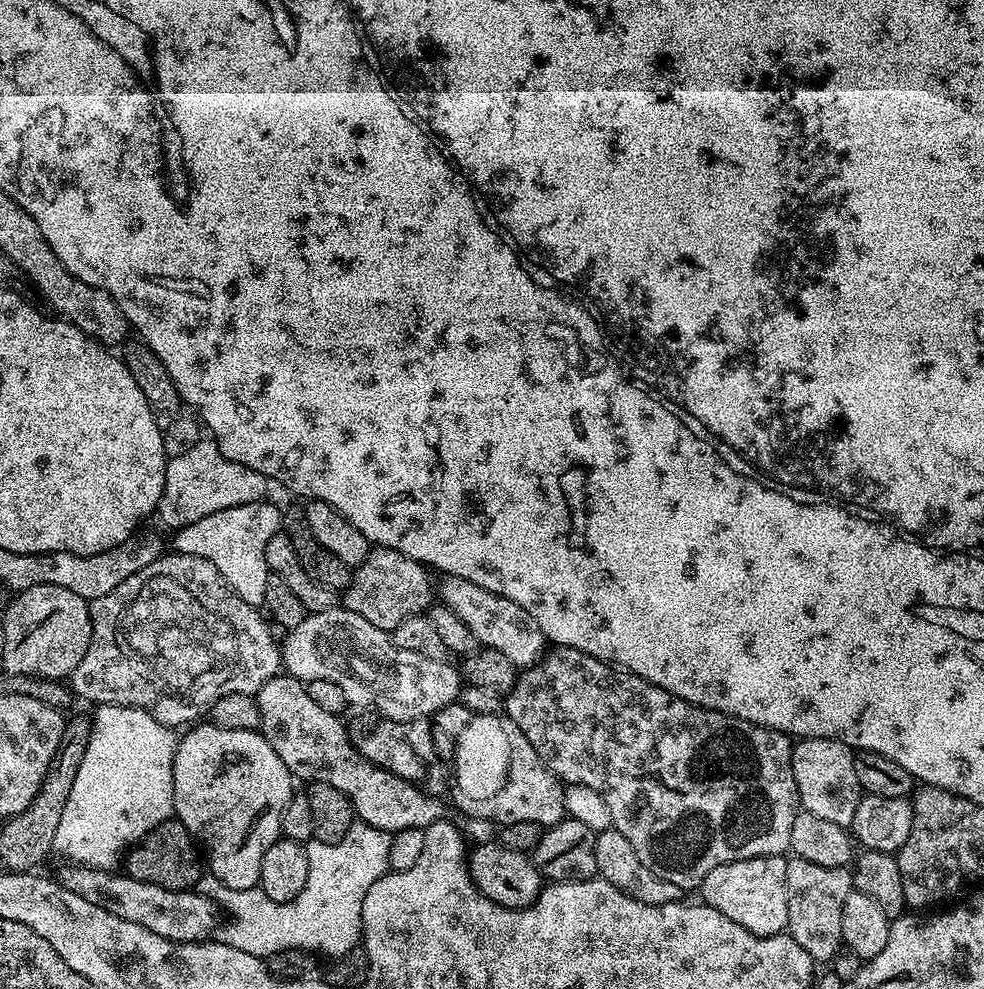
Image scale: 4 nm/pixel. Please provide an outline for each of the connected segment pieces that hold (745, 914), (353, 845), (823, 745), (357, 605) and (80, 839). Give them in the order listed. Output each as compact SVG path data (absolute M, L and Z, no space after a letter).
M759 856L758 858L746 858L738 862L726 862L726 866L718 866L714 870L710 870L710 874L706 874L706 878L700 881L698 889L699 899L710 905L714 910L718 910L718 914L726 914L726 918L730 918L730 922L738 922L738 926L742 926L746 930L750 930L750 934L758 934L759 936L779 936L787 929L788 926L788 907L786 906L786 866L788 860L784 856Z
M354 822L348 835L336 844L318 842L315 838L307 841L306 886L298 898L285 904L266 898L259 886L250 890L230 890L211 874L201 879L198 888L227 915L228 912L232 915L232 921L223 925L223 943L261 958L291 948L320 958L337 958L361 943L362 898L366 898L366 890L389 871L392 840L389 833L363 822Z
M830 738L797 739L792 749L792 773L803 811L851 829L854 810L858 810L862 795L858 774L854 774L853 749Z
M373 547L368 556L352 572L352 581L342 593L343 607L366 618L370 626L378 626L383 632L391 633L398 622L406 618L427 613L434 603L433 573L416 560L398 554L398 550Z
M101 704L90 716L91 732L88 745L82 754L71 787L69 801L62 810L53 849L65 856L65 861L86 864L90 868L109 870L121 863L122 857L133 846L140 843L143 836L154 830L162 822L173 819L174 806L174 754L178 736L173 729L158 722L149 712L121 704Z

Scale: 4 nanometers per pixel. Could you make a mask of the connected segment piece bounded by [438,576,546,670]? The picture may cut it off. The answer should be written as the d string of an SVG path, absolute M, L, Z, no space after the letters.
M444 576L438 584L438 596L443 604L470 630L474 630L474 638L478 638L486 648L498 650L498 654L506 654L517 669L523 670L539 662L546 652L546 641L538 622L518 606L518 602L510 602L510 598L502 598L490 590L482 590L482 586L474 586L474 582L466 582L466 578Z

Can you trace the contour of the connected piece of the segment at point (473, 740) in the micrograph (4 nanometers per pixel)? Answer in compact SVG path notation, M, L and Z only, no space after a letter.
M472 714L467 718L469 720L456 736L456 772L454 768L454 791L451 793L453 802L465 812L465 817L491 820L500 826L514 822L551 826L565 819L565 785L544 765L534 746L530 746L526 734L522 734L522 730L518 730L518 726L504 714Z

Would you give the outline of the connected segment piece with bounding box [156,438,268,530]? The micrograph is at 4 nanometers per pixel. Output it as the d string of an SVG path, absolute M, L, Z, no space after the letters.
M202 438L185 453L171 457L165 463L163 496L156 514L170 530L185 528L231 506L249 505L265 499L266 486L267 477L249 467L230 462L215 441Z

